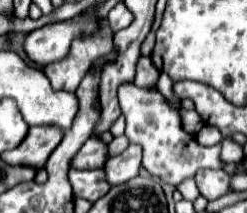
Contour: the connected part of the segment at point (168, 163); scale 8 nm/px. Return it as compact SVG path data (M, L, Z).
M125 83L119 87L119 103L121 111L127 119L125 135L131 143L139 143L143 147L143 167L153 175L163 179L169 185L179 185L187 177L195 177L195 171L199 169L223 169L225 165L219 161L221 143L213 147L201 147L197 145L195 137L185 133L181 127L179 113L169 107L169 103L163 99L159 91L147 91L139 89L133 83Z

